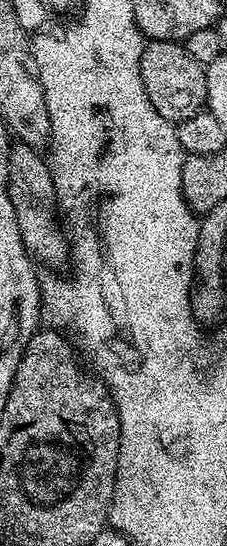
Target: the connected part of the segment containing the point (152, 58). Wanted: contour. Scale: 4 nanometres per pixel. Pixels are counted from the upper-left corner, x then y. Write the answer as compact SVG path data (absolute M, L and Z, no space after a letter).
M149 39L141 52L140 76L148 93L149 103L165 119L179 122L199 113L205 107L207 98L205 65L196 61L182 42Z

